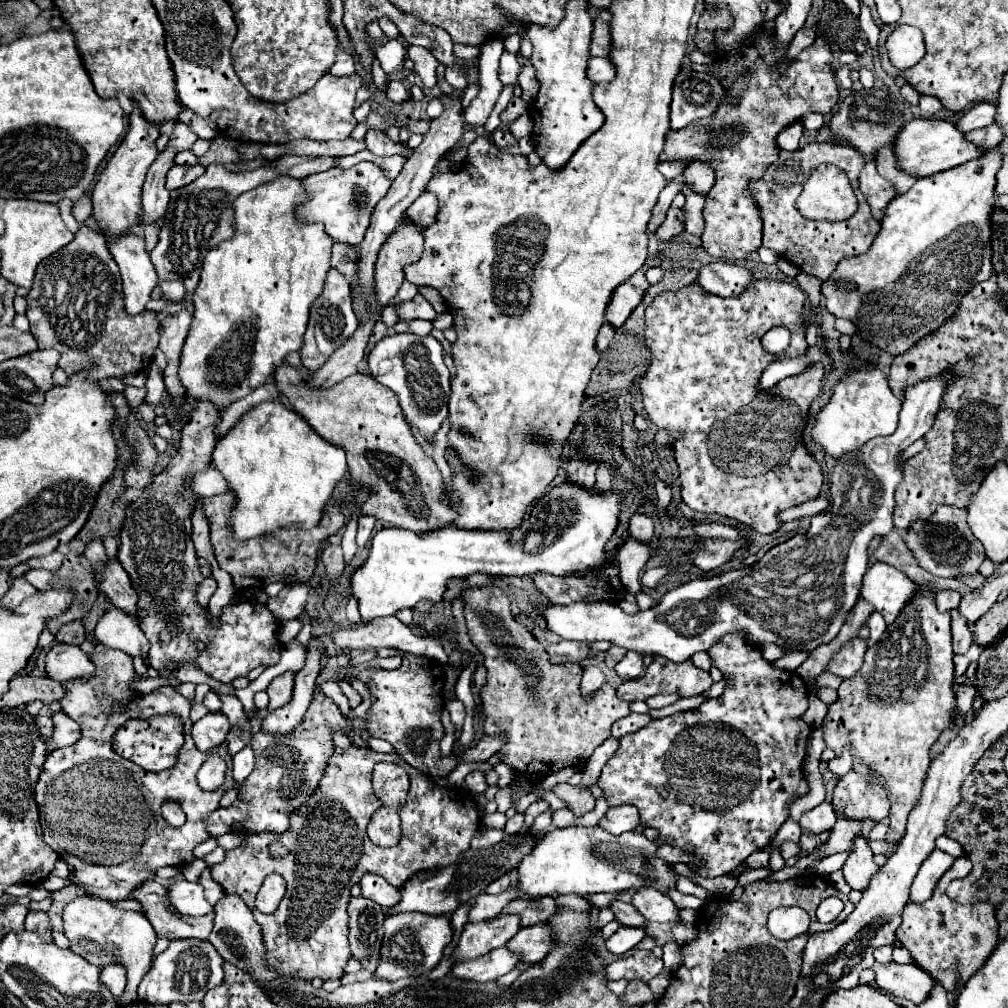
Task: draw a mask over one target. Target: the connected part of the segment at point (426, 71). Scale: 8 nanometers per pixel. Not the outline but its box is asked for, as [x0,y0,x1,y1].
[408,46,438,88]

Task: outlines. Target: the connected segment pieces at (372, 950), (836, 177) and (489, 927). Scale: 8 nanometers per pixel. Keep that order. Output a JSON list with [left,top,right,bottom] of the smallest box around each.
[[348,896,384,974],[798,164,856,220],[452,914,520,962]]

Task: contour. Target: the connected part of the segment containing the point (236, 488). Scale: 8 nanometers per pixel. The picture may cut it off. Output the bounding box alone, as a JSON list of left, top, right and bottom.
[212,400,346,540]

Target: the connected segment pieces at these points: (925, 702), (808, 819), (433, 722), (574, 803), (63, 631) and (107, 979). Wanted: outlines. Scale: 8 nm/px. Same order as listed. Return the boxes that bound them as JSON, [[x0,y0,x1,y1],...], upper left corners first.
[[822,588,956,844],[800,802,836,834],[364,654,458,776],[552,784,596,816],[56,622,86,644],[100,964,126,1004]]

